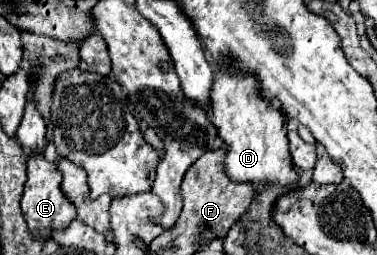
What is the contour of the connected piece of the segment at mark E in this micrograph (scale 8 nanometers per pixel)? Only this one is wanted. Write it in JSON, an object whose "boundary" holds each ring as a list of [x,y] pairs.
{"boundary":[[[30,153],[26,159],[26,167],[28,167],[26,169],[28,179],[22,195],[22,215],[32,233],[36,233],[38,237],[50,239],[52,229],[62,229],[72,219],[76,219],[76,207],[72,205],[72,201],[68,201],[68,197],[64,197],[64,191],[60,189],[62,177],[56,163],[48,163],[42,153]]]}

